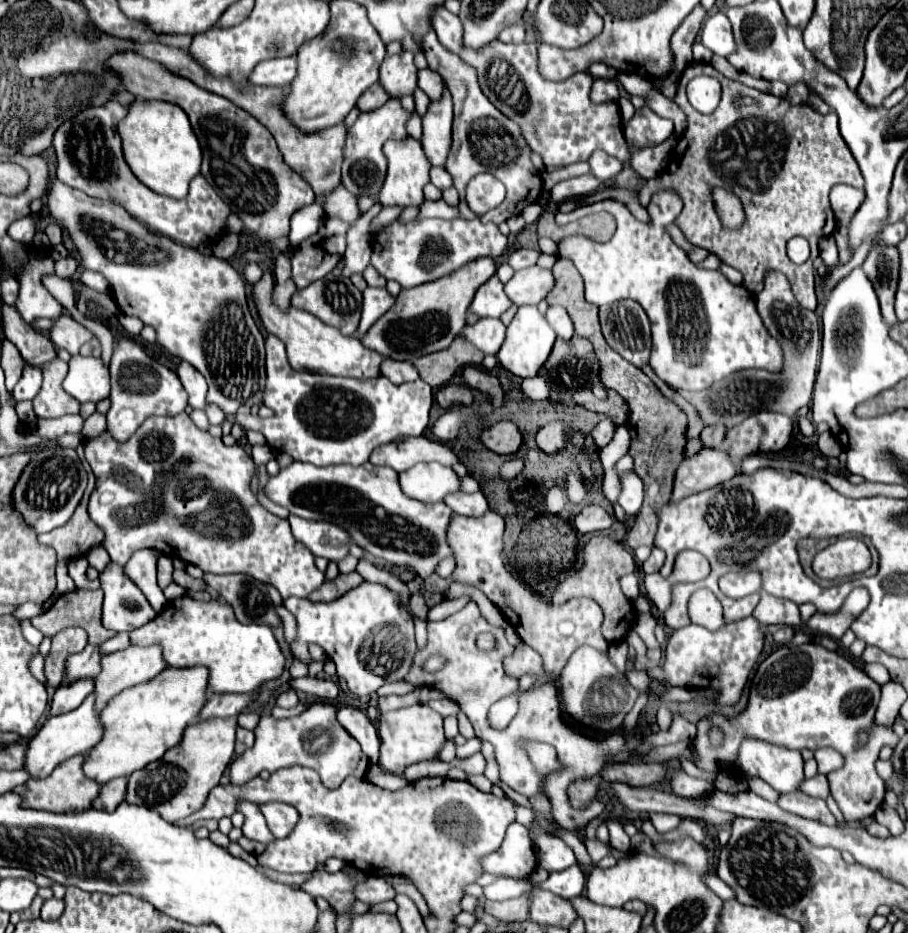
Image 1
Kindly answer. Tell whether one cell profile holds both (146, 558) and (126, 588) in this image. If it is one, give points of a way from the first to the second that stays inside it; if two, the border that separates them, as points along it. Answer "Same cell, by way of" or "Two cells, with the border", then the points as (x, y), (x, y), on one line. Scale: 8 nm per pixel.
Two cells, with the border (124, 566), (126, 575), (129, 575), (130, 579), (138, 585), (146, 599), (150, 602), (150, 605), (159, 614)

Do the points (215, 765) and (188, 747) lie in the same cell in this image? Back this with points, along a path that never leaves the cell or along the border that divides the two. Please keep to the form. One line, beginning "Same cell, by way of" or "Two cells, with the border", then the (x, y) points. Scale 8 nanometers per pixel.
Same cell, by way of (201, 762)

